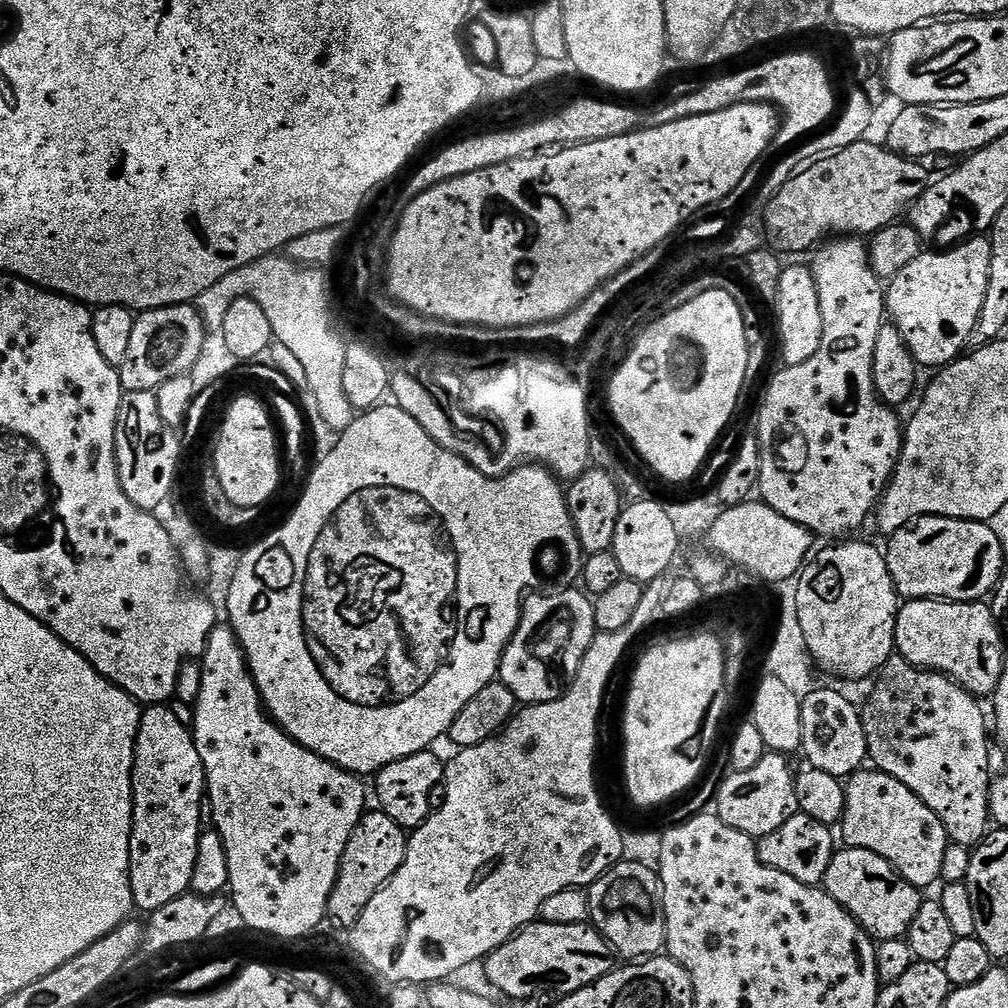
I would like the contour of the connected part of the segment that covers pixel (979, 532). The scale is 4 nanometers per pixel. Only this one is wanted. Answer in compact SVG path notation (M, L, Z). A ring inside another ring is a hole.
M919 516L917 520L900 528L887 541L888 569L897 593L908 600L935 598L938 600L971 600L980 602L996 591L1000 577L1005 575L1006 555L997 535L988 523L982 520L955 520L941 516Z

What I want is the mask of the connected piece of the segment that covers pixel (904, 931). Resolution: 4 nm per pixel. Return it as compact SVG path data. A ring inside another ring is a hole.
M841 847L832 857L822 887L876 942L907 937L910 922L914 922L922 903L921 889L899 876L886 858L861 848Z

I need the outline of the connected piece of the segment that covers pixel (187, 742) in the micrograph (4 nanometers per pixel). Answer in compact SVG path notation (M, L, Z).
M148 706L140 713L136 757L132 767L132 833L130 834L130 886L136 908L154 912L185 895L192 887L194 862L198 858L200 803L206 800L206 781L195 735L168 706Z

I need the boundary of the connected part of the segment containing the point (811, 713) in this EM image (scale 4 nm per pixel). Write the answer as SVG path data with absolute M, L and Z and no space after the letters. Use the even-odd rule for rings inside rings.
M813 687L807 695L801 699L802 710L802 756L808 759L807 763L818 770L826 770L826 774L834 774L841 778L847 778L854 772L861 771L868 760L868 743L864 733L862 712L856 708L840 692L832 688Z

